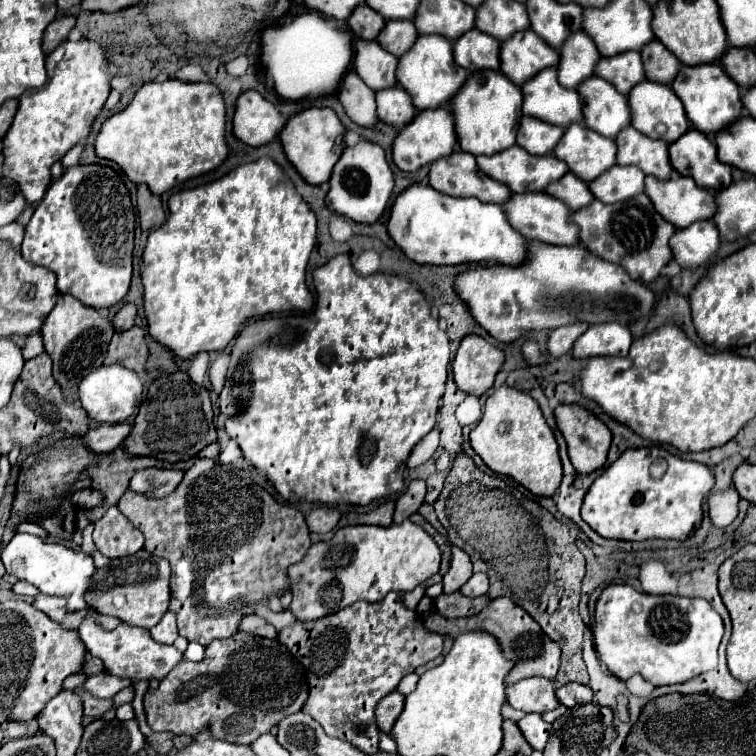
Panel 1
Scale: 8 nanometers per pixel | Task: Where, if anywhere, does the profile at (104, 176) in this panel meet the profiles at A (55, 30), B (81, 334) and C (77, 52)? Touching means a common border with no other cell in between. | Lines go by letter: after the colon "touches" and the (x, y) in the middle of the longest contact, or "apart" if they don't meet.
A: apart
B: touches (81, 301)
C: touches (46, 190)

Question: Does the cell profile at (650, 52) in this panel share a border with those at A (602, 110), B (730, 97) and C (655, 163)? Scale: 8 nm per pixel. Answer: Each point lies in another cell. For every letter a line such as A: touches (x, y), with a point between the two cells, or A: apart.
A: apart
B: touches (676, 75)
C: apart

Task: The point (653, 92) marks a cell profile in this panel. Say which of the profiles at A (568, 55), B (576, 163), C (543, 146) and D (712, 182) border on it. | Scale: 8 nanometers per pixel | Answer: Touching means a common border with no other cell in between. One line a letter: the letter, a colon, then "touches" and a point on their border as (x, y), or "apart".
A: apart
B: apart
C: apart
D: touches (680, 137)

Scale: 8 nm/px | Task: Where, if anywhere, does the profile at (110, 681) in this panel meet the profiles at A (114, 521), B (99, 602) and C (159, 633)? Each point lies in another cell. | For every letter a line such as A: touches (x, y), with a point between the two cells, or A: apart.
A: apart
B: apart
C: apart

